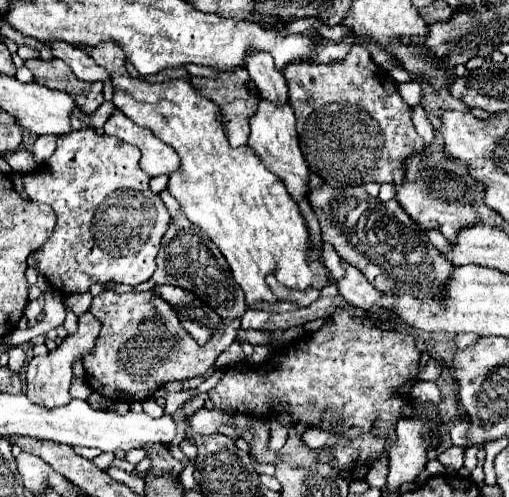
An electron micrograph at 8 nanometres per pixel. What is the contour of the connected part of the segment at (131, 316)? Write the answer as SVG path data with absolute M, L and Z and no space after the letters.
M102 292L92 300L90 312L98 316L102 328L92 354L84 356L84 368L94 392L116 402L134 402L150 398L170 380L202 376L216 358L228 348L240 329L240 319L226 318L202 347L182 328L174 308L154 292L114 294Z

